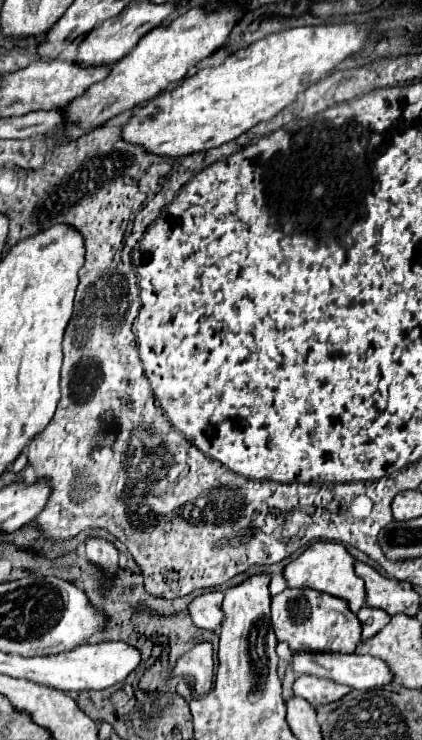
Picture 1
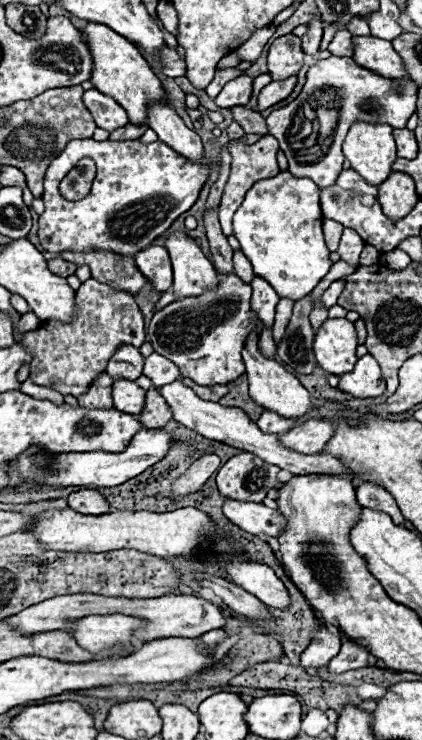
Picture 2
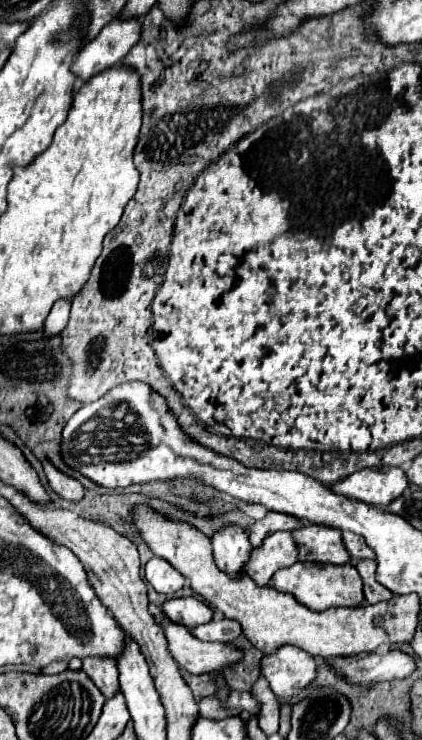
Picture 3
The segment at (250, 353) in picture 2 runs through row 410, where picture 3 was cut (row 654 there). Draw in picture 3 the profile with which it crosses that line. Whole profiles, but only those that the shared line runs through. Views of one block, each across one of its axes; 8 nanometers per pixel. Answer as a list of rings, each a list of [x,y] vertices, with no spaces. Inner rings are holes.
[[[284,646],[276,654],[264,656],[260,674],[264,674],[278,698],[292,698],[314,682],[316,662],[300,648]]]

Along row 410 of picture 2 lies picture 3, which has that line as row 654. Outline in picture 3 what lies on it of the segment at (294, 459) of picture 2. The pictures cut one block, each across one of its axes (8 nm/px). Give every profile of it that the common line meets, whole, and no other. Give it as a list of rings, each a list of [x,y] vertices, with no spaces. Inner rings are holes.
[[[158,614],[156,622],[160,622],[164,628],[168,650],[178,662],[178,666],[188,670],[190,674],[218,672],[224,666],[230,666],[242,660],[242,650],[236,648],[234,644],[196,640],[184,626],[172,624],[170,620],[164,622],[162,618],[164,616]]]

